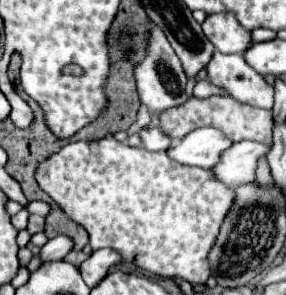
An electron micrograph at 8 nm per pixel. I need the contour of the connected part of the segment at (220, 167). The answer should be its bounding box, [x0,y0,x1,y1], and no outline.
[212,142,270,188]

